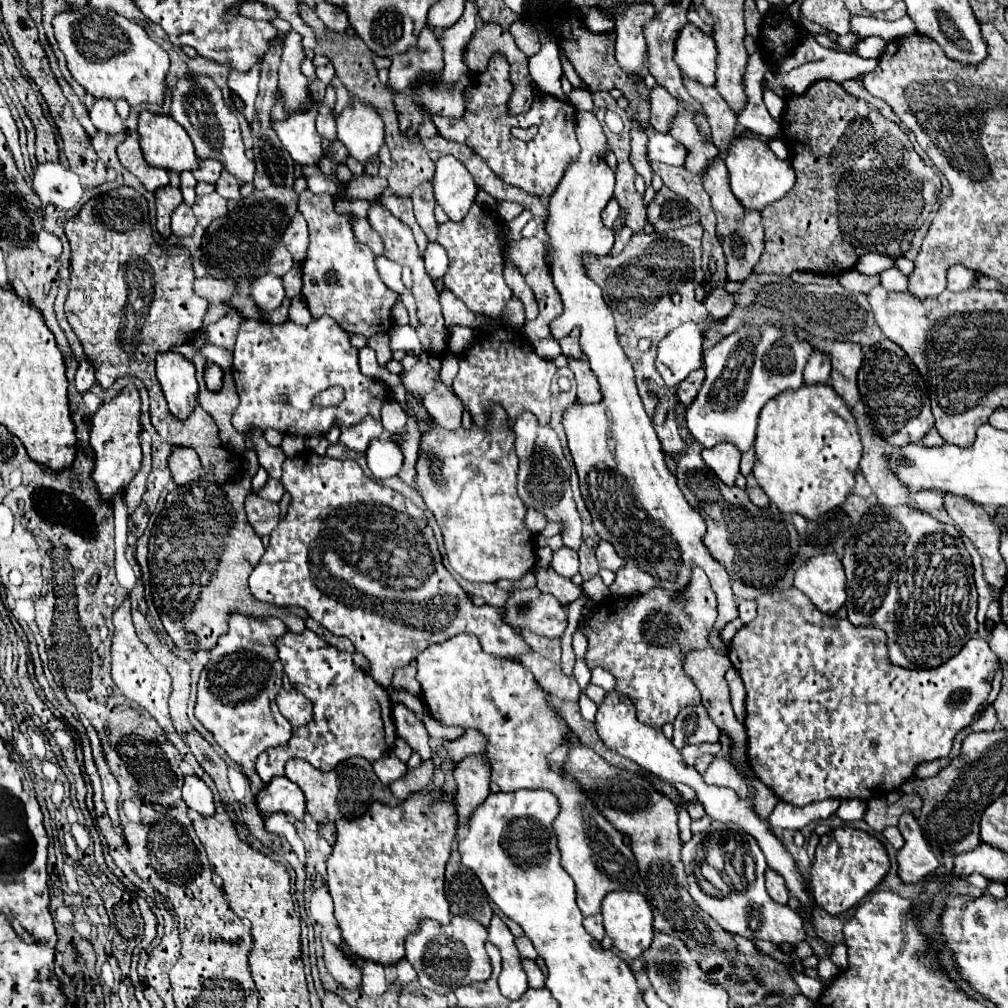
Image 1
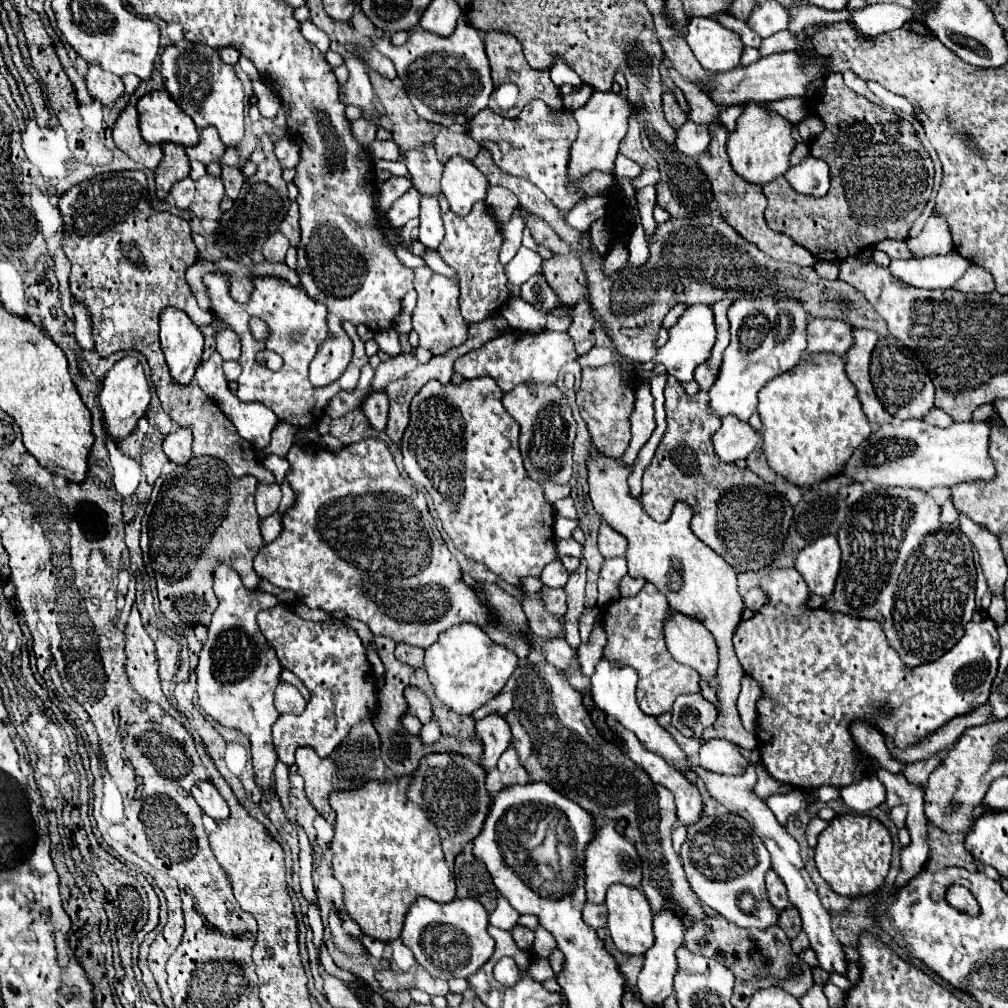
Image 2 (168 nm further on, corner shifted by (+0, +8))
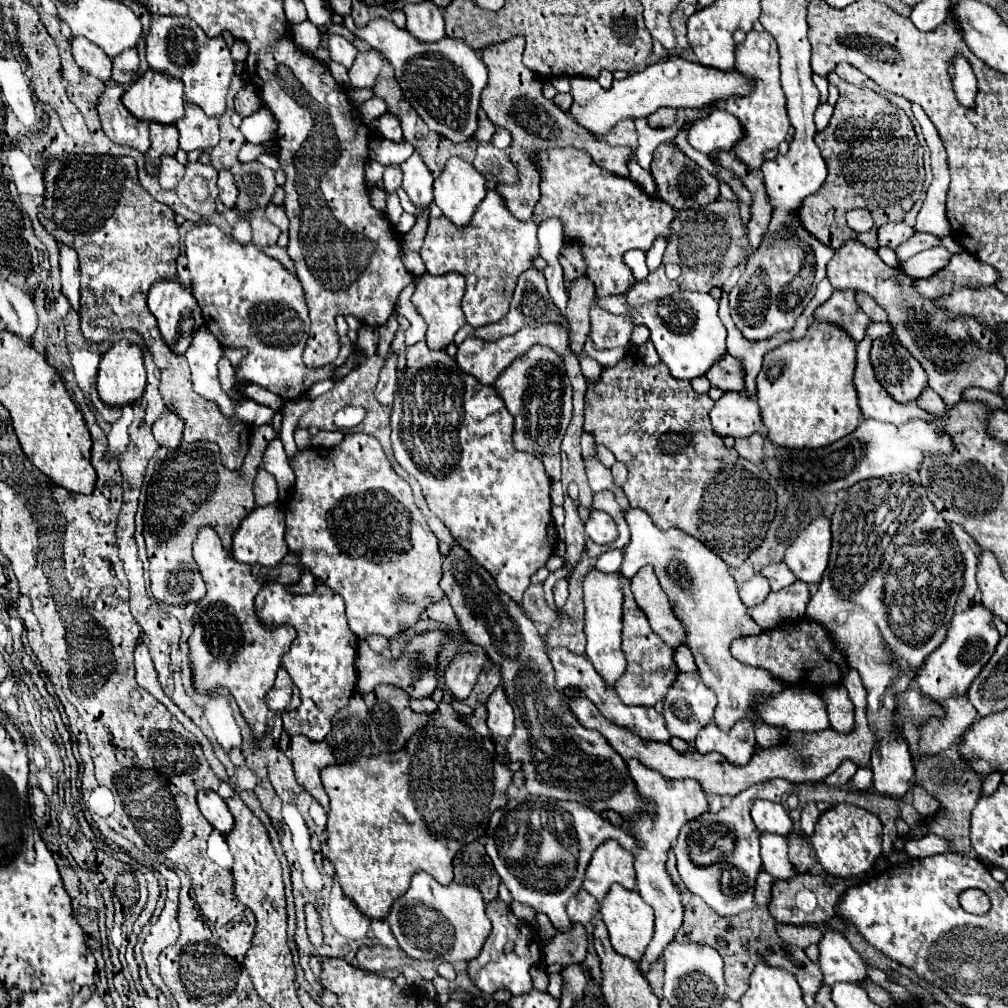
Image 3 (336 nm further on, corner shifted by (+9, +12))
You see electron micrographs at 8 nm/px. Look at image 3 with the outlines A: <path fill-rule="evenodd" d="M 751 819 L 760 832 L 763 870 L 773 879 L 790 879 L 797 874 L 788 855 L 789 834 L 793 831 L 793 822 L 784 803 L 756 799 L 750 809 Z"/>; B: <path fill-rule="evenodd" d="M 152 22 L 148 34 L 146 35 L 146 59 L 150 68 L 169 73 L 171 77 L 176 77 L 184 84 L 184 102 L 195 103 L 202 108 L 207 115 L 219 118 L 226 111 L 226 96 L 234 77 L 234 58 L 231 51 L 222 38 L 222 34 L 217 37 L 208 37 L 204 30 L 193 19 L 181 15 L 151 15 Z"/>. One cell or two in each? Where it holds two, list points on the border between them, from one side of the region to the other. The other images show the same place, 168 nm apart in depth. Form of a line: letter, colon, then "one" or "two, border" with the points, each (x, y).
A: two, border (760, 833), (765, 831), (787, 837)
B: one

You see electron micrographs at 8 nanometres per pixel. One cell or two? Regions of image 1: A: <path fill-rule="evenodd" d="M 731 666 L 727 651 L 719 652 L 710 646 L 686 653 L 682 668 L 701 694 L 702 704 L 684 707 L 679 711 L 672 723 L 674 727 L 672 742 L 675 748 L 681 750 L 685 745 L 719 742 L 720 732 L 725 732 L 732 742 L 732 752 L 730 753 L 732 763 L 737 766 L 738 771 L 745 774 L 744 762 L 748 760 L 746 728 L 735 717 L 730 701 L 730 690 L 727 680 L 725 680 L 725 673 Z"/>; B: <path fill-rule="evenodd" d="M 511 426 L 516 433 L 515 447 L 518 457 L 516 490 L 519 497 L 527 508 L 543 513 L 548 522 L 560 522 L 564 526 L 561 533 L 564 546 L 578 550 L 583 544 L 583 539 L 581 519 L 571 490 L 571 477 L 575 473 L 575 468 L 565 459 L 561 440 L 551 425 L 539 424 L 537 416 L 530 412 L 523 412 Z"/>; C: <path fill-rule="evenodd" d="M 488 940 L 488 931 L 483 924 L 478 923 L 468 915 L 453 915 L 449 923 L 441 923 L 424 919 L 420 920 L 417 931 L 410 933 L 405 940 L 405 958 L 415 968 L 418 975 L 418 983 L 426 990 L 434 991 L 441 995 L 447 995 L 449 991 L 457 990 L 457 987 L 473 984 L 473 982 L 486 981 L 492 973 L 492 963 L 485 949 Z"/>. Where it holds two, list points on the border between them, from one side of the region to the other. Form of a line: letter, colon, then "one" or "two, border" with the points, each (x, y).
A: two, border (702, 704), (708, 712), (709, 718), (720, 731)
B: one
C: one

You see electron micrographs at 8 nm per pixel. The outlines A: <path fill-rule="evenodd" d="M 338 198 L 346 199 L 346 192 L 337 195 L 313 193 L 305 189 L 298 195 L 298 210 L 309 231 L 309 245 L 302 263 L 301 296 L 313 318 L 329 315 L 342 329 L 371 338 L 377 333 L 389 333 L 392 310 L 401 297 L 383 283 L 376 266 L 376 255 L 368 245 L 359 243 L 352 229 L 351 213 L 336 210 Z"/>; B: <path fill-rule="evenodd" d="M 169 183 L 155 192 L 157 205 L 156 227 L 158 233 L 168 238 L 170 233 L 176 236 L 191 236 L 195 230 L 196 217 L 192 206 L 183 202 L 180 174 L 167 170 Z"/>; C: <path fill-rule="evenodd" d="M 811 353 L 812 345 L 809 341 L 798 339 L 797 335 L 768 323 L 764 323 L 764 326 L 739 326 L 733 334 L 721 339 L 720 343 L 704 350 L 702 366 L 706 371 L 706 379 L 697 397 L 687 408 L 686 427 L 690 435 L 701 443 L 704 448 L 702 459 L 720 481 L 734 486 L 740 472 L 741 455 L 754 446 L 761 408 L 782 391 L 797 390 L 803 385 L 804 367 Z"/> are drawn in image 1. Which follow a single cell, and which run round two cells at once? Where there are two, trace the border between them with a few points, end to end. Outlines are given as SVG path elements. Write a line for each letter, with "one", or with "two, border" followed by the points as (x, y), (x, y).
A: one
B: two, border (182, 202), (170, 214), (169, 225), (172, 232)
C: two, border (704, 448), (715, 446), (719, 442), (730, 441), (741, 454)

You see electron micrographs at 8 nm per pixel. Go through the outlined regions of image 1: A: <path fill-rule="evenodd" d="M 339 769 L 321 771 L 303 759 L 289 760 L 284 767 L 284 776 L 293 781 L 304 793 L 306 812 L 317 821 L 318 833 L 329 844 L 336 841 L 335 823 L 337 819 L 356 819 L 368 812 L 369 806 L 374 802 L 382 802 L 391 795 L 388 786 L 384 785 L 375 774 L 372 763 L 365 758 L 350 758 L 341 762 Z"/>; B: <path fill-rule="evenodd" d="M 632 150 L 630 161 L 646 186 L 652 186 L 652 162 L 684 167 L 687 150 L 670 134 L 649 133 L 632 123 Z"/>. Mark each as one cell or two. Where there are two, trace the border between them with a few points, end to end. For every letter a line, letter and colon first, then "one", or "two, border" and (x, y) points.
A: one
B: two, border (651, 133), (647, 139), (646, 153), (646, 157), (651, 162)

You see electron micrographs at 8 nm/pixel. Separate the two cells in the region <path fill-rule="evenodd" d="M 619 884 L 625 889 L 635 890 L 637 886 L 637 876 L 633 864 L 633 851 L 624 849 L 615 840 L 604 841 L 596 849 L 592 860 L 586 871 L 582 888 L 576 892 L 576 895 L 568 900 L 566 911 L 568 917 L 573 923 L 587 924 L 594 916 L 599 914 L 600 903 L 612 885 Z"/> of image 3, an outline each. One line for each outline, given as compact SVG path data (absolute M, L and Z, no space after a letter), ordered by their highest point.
M609 839L596 849L585 871L582 888L601 903L610 887L615 884L635 890L637 876L633 851L628 851L615 840Z
M579 889L576 895L568 900L566 911L573 923L587 924L594 916L599 914L600 902L593 898L586 889Z

